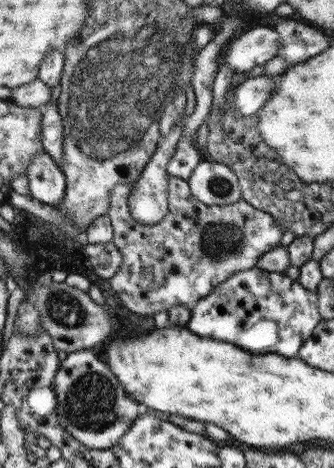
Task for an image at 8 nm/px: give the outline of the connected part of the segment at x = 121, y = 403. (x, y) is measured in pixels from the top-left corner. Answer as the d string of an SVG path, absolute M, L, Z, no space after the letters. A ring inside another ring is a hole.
M81 349L67 353L54 374L52 390L55 392L55 418L57 424L78 444L91 450L110 449L137 416L144 412L139 404L125 394L115 375L103 362L100 352Z

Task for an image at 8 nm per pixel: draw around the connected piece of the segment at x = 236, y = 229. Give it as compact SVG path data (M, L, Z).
M166 174L166 181L167 212L159 222L151 225L139 224L129 216L127 196L133 190L132 183L115 184L108 194L106 215L112 226L110 242L122 256L122 264L117 272L108 278L109 286L127 310L141 316L152 316L172 306L184 306L190 311L215 285L227 280L232 274L255 267L262 254L280 244L283 233L281 226L270 214L255 209L242 199L230 205L207 206L191 197L186 180Z

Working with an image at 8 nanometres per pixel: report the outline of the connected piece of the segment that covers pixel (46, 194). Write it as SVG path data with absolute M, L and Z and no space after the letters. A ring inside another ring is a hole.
M44 150L32 156L25 175L29 180L29 197L52 207L62 201L66 185L64 174Z

